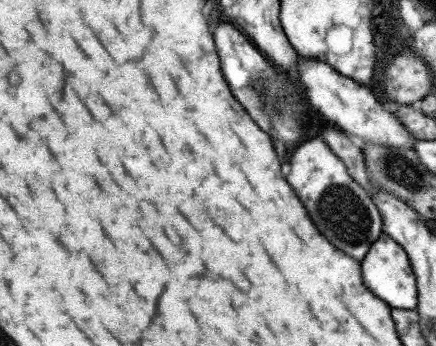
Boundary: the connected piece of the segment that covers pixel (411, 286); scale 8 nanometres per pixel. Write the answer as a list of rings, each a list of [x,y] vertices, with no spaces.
[[[381,233],[379,239],[369,245],[365,257],[361,259],[361,277],[363,277],[365,287],[375,297],[385,301],[390,308],[415,310],[415,305],[417,305],[415,274],[411,270],[411,264],[403,248],[385,233]]]

